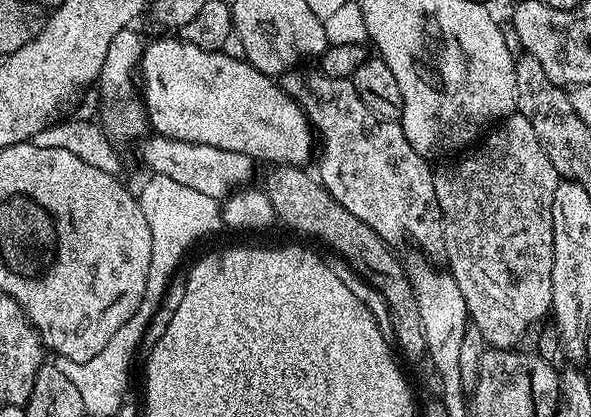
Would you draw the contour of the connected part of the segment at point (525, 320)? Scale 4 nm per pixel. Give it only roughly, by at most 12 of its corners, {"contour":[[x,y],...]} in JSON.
{"contour":[[509,115],[433,172],[471,326],[512,349],[552,310],[560,182]]}

